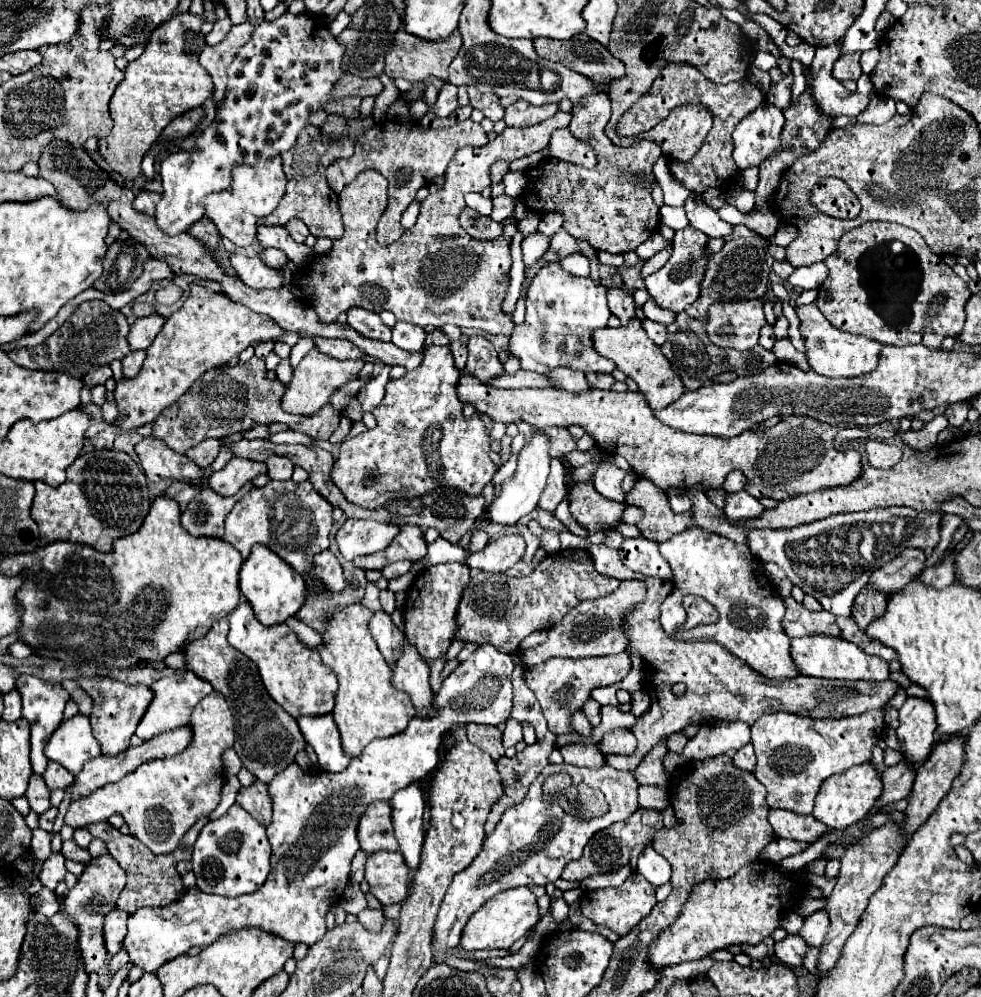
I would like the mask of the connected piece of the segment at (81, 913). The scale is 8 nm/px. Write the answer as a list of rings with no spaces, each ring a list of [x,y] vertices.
[[[105,854],[99,858],[91,858],[91,862],[85,866],[83,874],[79,876],[77,884],[63,898],[63,906],[65,906],[67,914],[79,926],[79,944],[81,944],[79,948],[83,954],[83,964],[85,964],[87,974],[105,968],[109,954],[105,952],[103,922],[105,922],[105,916],[117,906],[117,898],[119,898],[121,890],[125,888],[125,882],[127,882],[125,870],[115,862],[115,858],[111,854]]]

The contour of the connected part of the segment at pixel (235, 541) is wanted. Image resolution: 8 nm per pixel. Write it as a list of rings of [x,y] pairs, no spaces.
[[[293,480],[271,482],[265,488],[253,488],[225,520],[223,540],[231,542],[243,558],[249,556],[253,544],[265,544],[301,576],[313,574],[313,556],[329,548],[329,532],[333,526],[333,506],[321,498],[309,480],[295,484]]]

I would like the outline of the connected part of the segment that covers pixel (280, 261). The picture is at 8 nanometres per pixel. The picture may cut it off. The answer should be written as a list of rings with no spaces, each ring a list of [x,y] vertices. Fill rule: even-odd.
[[[263,248],[263,250],[259,252],[259,258],[261,258],[267,266],[271,266],[271,268],[283,268],[283,266],[289,262],[289,258],[285,256],[285,252],[281,252],[281,250],[277,250],[277,248]]]

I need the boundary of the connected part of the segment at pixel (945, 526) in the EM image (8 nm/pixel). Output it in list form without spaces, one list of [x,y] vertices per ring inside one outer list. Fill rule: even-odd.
[[[945,514],[941,523],[941,540],[932,554],[927,557],[926,567],[934,566],[938,562],[945,550],[950,546],[953,535],[963,523],[963,519],[955,514]]]

